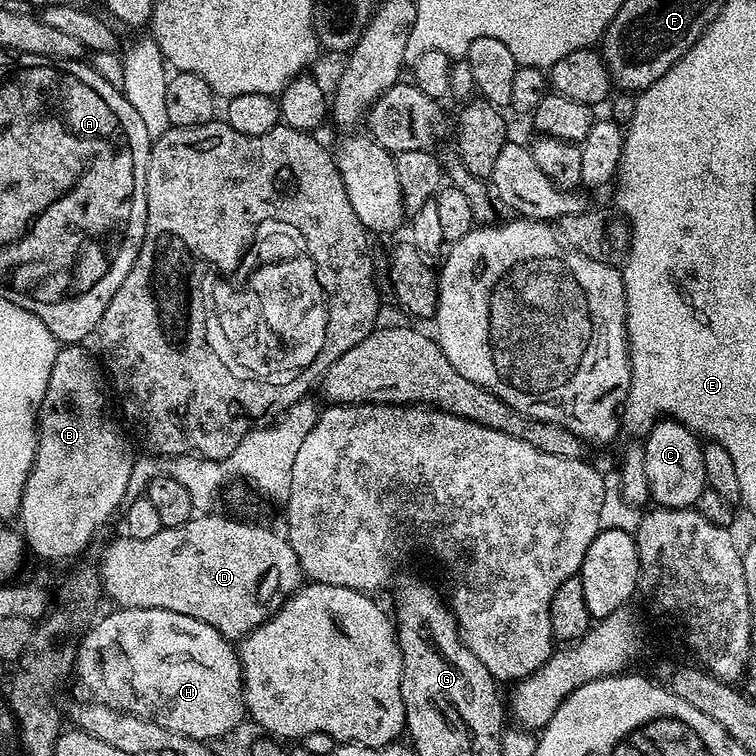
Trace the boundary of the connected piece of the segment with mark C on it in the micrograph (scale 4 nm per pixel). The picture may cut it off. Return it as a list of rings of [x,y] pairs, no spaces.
[[[671,418],[661,419],[643,441],[646,477],[651,499],[662,508],[692,508],[706,491],[701,437]]]

